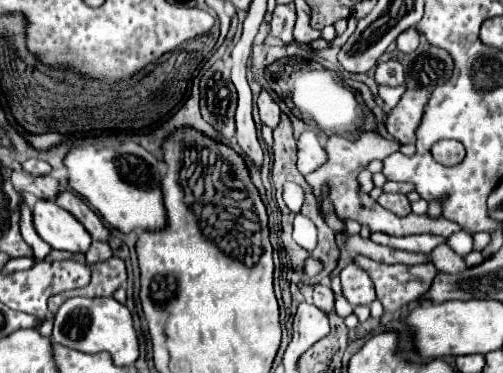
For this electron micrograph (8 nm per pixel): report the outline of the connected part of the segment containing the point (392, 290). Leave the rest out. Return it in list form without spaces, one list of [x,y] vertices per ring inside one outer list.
[[[355,256],[355,264],[361,266],[377,288],[385,312],[395,312],[401,306],[419,300],[433,284],[437,268],[431,262],[407,266],[407,264],[381,264],[365,256]]]

